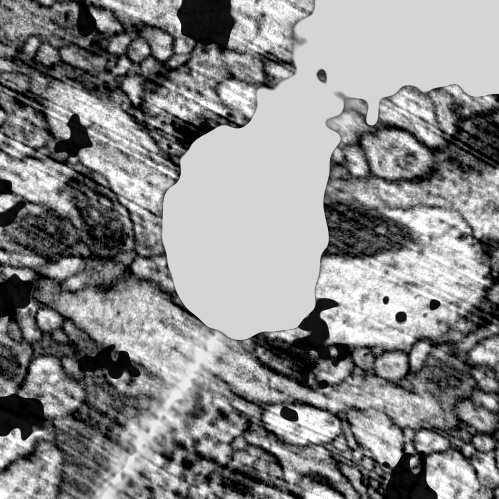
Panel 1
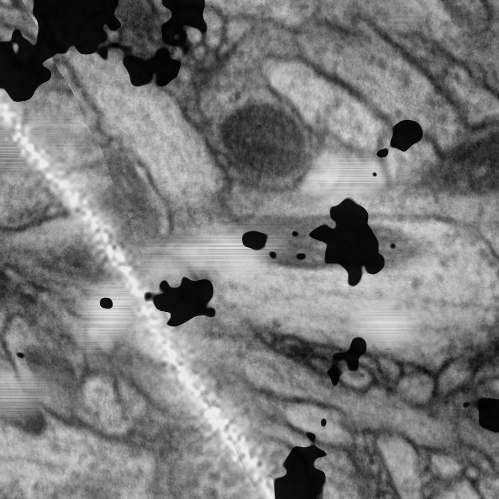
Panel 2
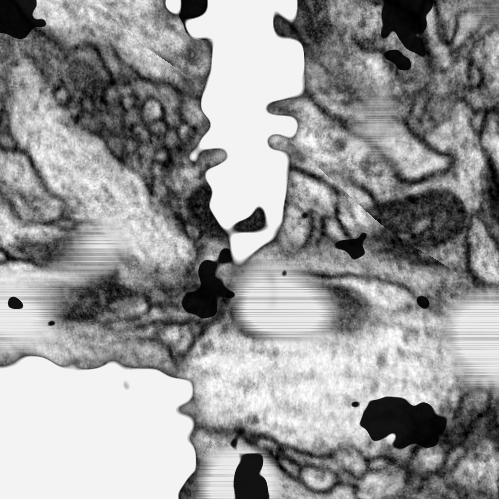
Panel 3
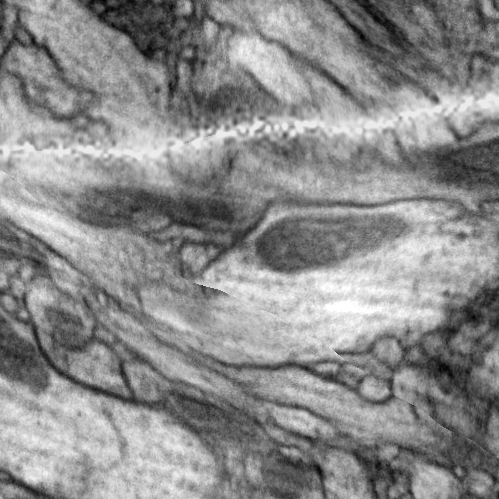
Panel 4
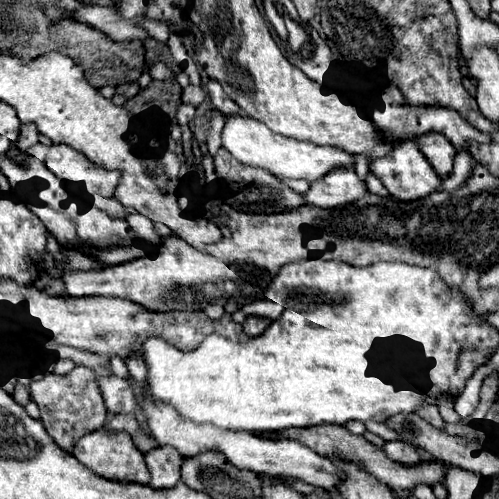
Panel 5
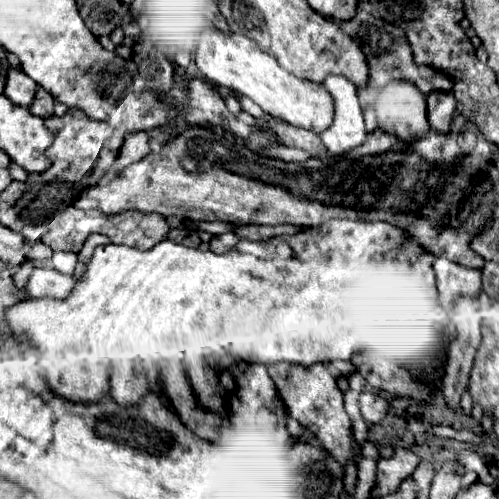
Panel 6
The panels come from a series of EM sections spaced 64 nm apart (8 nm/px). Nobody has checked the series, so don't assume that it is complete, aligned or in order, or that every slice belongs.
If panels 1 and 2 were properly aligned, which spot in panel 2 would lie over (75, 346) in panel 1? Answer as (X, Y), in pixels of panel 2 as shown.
(129, 363)

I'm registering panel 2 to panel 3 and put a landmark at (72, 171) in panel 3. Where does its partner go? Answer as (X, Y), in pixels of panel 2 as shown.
(112, 86)

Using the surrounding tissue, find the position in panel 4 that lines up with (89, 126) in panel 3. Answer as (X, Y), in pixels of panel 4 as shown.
(114, 23)

